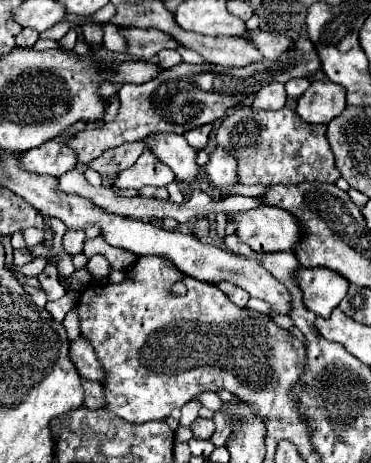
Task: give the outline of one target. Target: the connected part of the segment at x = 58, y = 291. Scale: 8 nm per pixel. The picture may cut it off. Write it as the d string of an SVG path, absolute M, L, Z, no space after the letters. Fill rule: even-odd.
M48 263L45 270L38 276L41 289L46 293L48 301L56 301L66 294L60 284L57 268Z

